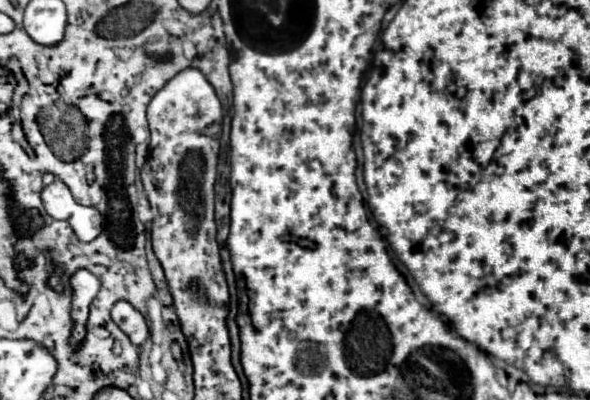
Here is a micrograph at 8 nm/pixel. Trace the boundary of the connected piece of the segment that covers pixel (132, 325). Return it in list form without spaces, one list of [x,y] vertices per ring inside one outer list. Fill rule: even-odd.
[[[129,305],[129,315],[127,315],[127,335],[131,339],[131,343],[135,343],[137,347],[145,343],[145,339],[149,337],[149,327],[145,323],[145,317],[133,307]]]

